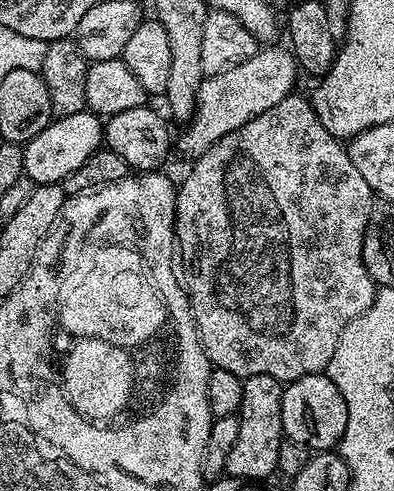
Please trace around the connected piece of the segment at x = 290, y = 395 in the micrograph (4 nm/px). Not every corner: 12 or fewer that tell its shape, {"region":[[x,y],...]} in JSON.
{"region":[[325,374],[282,389],[285,439],[337,445],[348,406]]}

